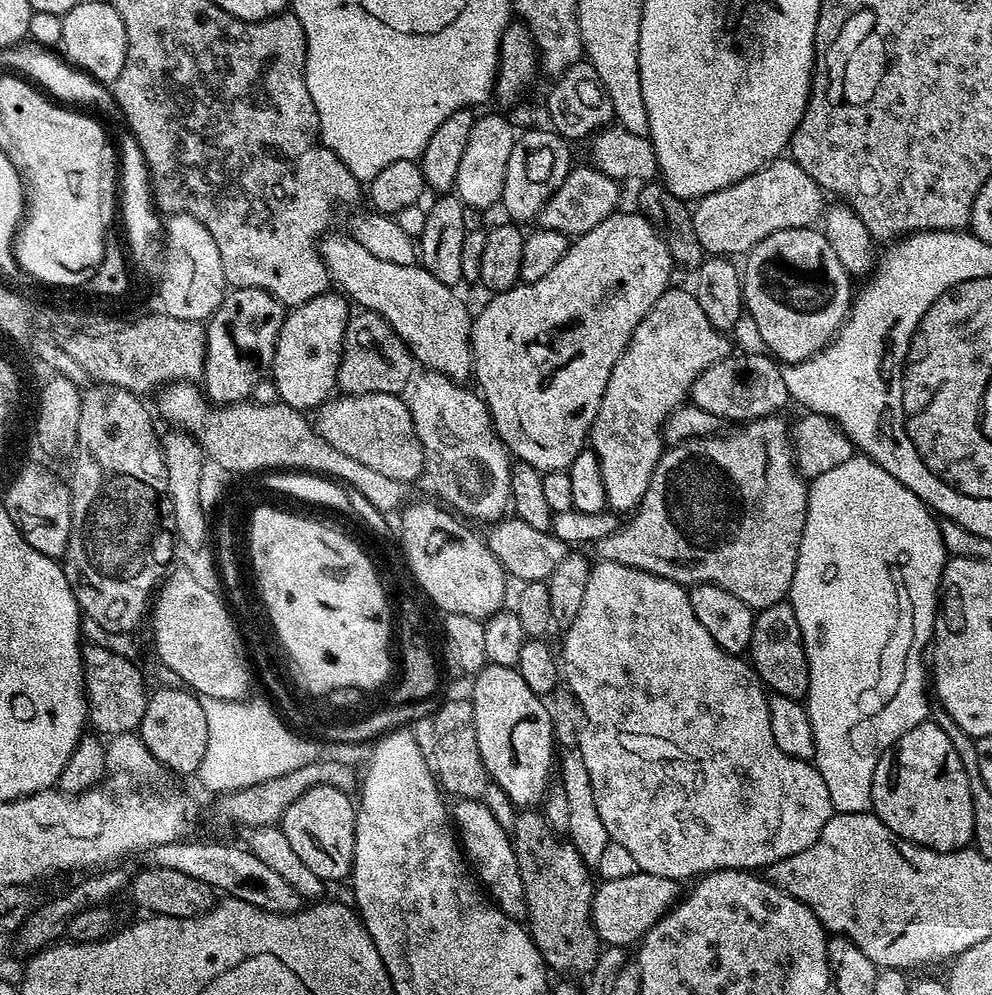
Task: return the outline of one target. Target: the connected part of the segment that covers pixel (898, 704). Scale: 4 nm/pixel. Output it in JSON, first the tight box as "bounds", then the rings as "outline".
{"bounds":[790,454,949,814],"outline":[[[853,454],[848,461],[841,462],[832,470],[828,470],[824,474],[819,474],[818,477],[814,477],[810,480],[808,486],[808,505],[806,506],[806,526],[802,530],[802,542],[798,546],[798,566],[794,566],[790,603],[794,610],[794,618],[798,618],[798,626],[802,630],[804,649],[806,650],[806,658],[808,659],[810,686],[808,687],[808,695],[806,697],[806,707],[809,716],[810,730],[813,731],[814,746],[816,747],[814,763],[817,770],[822,774],[822,782],[826,782],[826,790],[830,790],[830,802],[832,803],[833,813],[845,812],[846,814],[858,814],[859,812],[869,811],[872,806],[874,770],[878,766],[880,755],[888,751],[892,745],[899,742],[902,738],[902,734],[914,730],[914,726],[925,723],[925,721],[929,719],[930,708],[928,712],[928,696],[924,693],[924,684],[926,688],[926,649],[929,647],[930,641],[934,635],[936,614],[938,611],[938,597],[940,595],[940,580],[944,577],[944,566],[948,563],[949,559],[948,551],[944,549],[944,543],[942,542],[940,523],[932,509],[929,508],[924,501],[918,498],[918,494],[914,494],[914,490],[906,490],[906,486],[902,486],[902,482],[898,482],[898,478],[894,478],[894,474],[886,474],[886,470],[882,470],[882,466],[878,466],[878,462],[874,462],[870,457],[863,454]]]}

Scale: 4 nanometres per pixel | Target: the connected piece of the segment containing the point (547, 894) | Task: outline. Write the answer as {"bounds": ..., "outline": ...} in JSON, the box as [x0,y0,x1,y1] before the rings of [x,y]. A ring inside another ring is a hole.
{"bounds":[510,810,602,978],"outline":[[[520,810],[515,813],[510,829],[510,835],[512,838],[512,845],[514,846],[514,854],[518,858],[518,874],[522,874],[522,890],[526,894],[526,906],[528,907],[528,915],[526,917],[527,927],[532,933],[532,940],[538,946],[538,950],[542,954],[544,963],[548,965],[549,969],[556,974],[575,974],[577,977],[584,978],[589,972],[594,970],[595,963],[598,962],[600,952],[602,949],[602,941],[599,934],[595,930],[595,926],[592,924],[592,896],[594,891],[594,879],[593,873],[590,871],[590,865],[580,857],[578,850],[574,850],[574,846],[567,839],[561,838],[552,829],[543,811],[540,810]]]}

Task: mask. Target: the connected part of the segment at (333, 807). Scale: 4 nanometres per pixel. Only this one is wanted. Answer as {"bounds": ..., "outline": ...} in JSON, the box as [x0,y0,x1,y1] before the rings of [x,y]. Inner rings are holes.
{"bounds":[282,786,356,882],"outline":[[[314,786],[306,790],[300,798],[294,798],[290,806],[284,811],[282,827],[286,839],[290,841],[290,850],[298,854],[305,866],[312,873],[318,874],[318,878],[325,882],[331,880],[347,881],[352,875],[352,863],[354,862],[354,830],[356,829],[356,804],[349,793],[338,790],[334,786]]]}

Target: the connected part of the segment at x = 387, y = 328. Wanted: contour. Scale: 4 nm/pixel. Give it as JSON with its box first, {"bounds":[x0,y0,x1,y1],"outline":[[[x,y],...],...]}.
{"bounds":[336,310,418,396],"outline":[[[360,310],[349,315],[346,334],[344,335],[344,353],[338,366],[336,388],[343,395],[358,394],[394,394],[400,396],[413,383],[414,373],[418,368],[412,359],[412,352],[398,338],[398,334],[377,312]]]}

